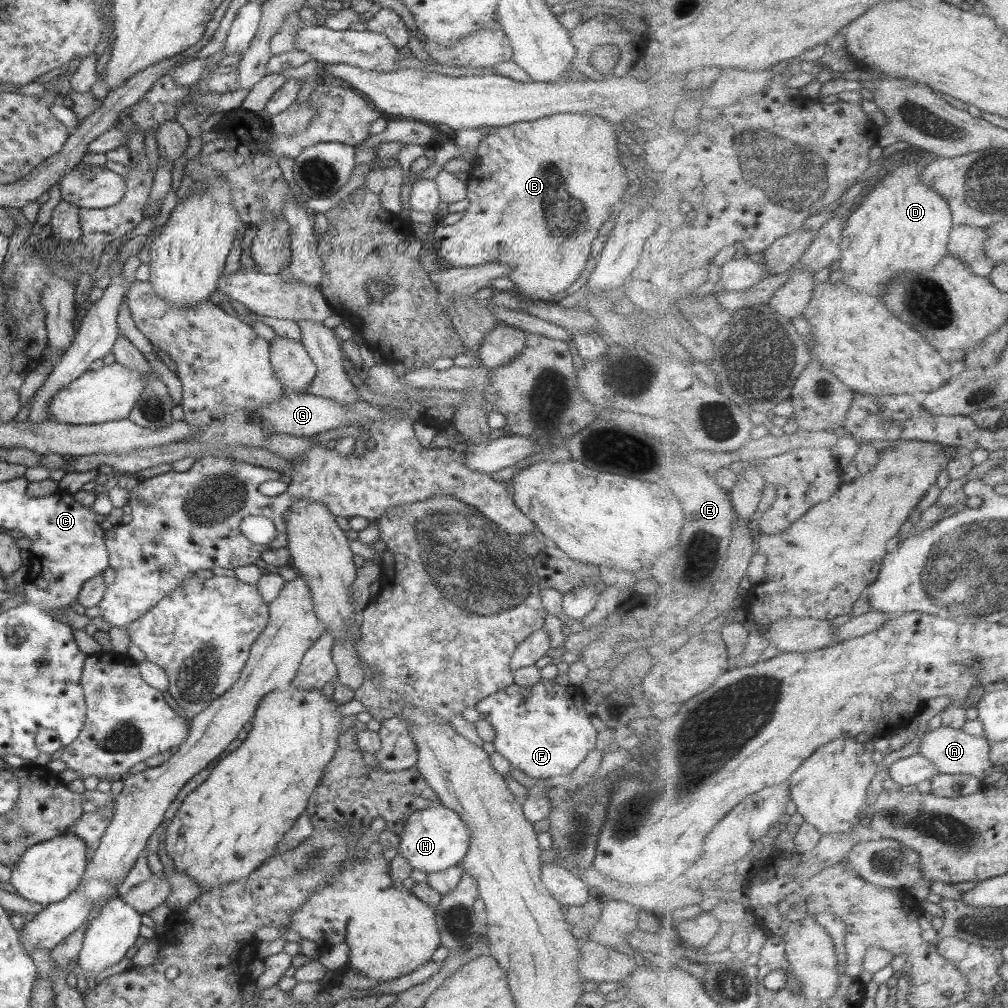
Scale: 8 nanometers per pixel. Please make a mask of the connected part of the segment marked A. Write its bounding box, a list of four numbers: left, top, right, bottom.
[918,726,997,777]

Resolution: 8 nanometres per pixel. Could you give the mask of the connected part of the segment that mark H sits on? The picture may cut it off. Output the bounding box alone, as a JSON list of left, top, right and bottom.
[398,804,469,874]

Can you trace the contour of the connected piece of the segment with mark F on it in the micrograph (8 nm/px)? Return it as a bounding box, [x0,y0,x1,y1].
[474,678,598,778]

